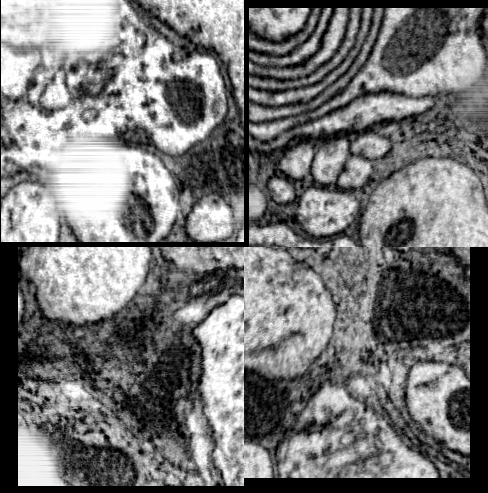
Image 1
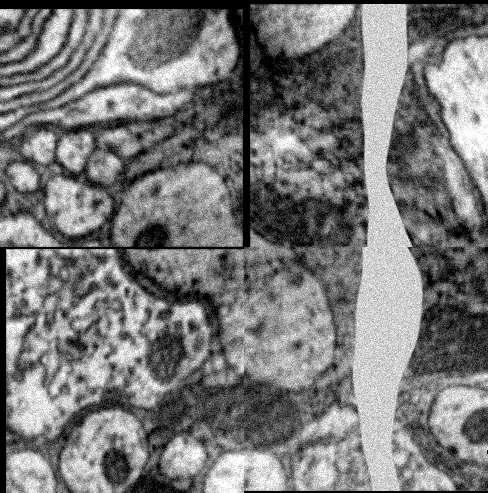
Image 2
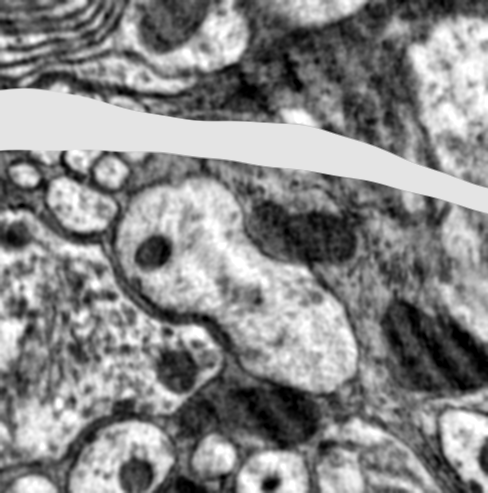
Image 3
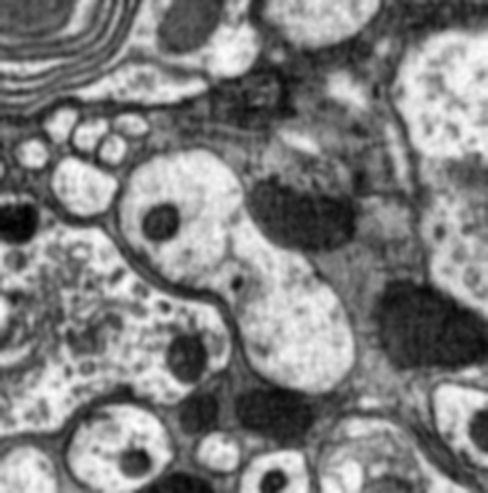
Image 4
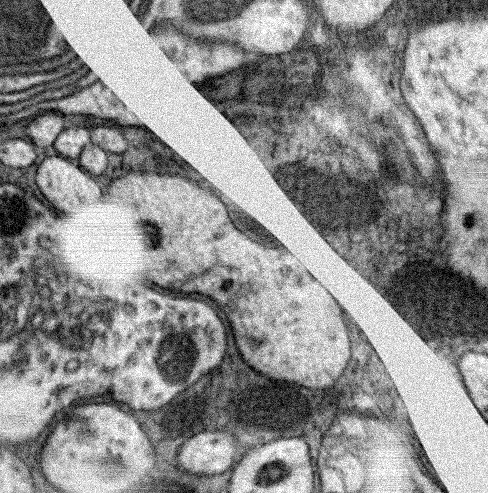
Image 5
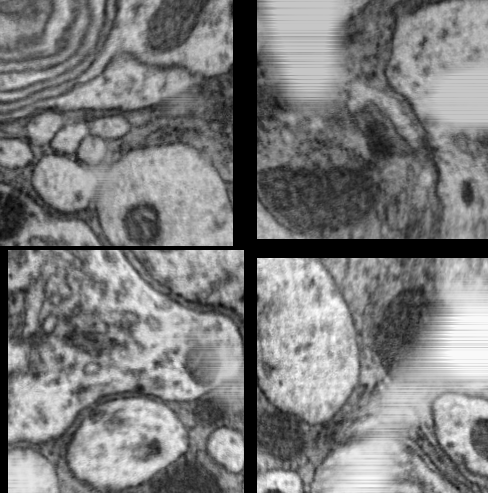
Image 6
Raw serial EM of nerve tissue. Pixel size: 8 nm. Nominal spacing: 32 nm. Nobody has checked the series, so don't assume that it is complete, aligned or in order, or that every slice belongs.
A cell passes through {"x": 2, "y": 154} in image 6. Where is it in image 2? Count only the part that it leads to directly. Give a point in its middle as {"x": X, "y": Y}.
{"x": 23, "y": 177}

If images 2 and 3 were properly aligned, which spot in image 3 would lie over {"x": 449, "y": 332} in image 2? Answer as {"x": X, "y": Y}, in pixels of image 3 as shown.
{"x": 415, "y": 337}

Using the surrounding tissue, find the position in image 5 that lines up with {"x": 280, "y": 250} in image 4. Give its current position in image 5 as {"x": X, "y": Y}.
{"x": 270, "y": 252}

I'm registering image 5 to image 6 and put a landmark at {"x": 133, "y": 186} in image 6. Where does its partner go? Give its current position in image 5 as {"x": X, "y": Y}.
{"x": 136, "y": 205}

